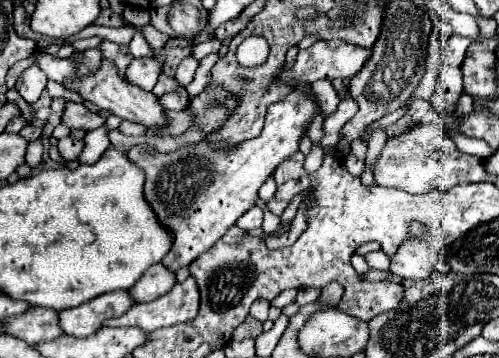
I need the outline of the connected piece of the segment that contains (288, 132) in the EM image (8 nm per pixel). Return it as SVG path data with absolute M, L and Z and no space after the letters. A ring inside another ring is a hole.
M224 88L204 90L190 102L190 112L194 116L194 126L198 126L204 138L198 144L186 144L174 152L162 154L150 144L140 144L128 150L128 160L144 170L144 198L154 210L162 228L172 234L172 248L164 256L162 264L174 272L188 266L202 252L214 246L214 242L224 236L224 232L248 210L258 198L258 188L262 182L274 174L276 166L290 158L298 150L300 138L306 134L306 124L318 114L312 92L304 94L294 90L282 102L268 106L266 124L260 136L236 144L232 150L220 150L218 144L210 144L208 136L218 132L231 112L238 105L230 92ZM214 100L225 103L210 108Z

